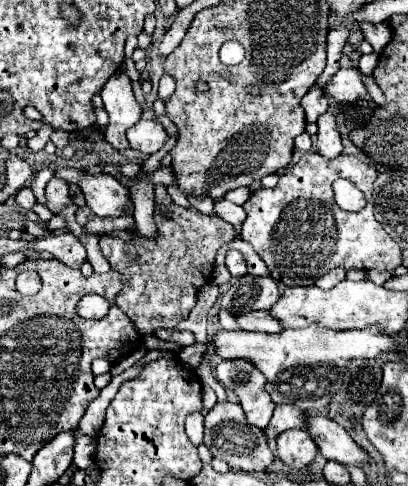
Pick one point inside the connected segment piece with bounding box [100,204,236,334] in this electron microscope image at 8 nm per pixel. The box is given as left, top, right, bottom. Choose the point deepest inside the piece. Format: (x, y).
(161, 284)

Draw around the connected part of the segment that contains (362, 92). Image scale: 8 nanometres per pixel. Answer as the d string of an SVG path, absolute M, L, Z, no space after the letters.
M342 68L338 74L330 78L324 90L336 98L338 102L356 102L356 100L370 100L370 94L362 82L360 70L356 68Z

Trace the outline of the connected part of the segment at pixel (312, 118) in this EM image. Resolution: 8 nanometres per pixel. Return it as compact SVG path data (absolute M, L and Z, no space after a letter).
M312 86L308 94L302 98L302 108L306 112L308 122L316 122L328 110L328 98L320 86Z

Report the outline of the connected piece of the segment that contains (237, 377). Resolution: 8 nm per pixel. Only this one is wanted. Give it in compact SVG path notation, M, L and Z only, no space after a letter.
M222 360L216 366L216 378L238 394L248 424L264 430L274 410L274 404L264 390L264 376L246 360Z

